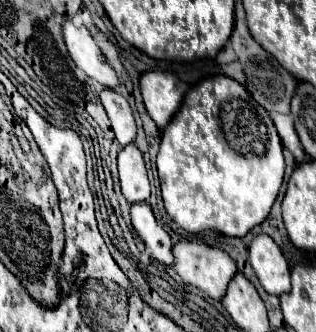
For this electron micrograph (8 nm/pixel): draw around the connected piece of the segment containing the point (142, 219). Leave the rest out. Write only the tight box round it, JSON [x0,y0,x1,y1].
[131,204,175,264]

